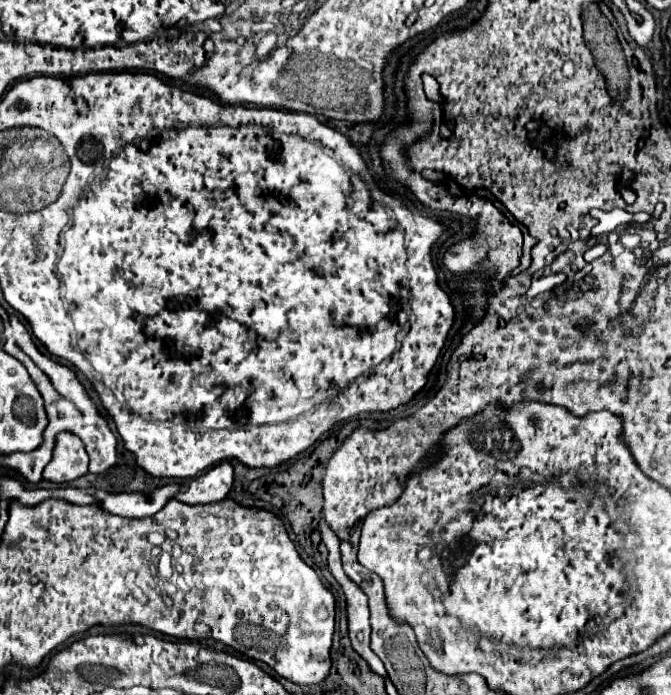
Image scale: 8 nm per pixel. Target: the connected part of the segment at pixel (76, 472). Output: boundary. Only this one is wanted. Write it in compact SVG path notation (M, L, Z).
M60 433L52 461L44 469L44 479L52 483L70 483L88 473L88 455L80 439L72 433Z

